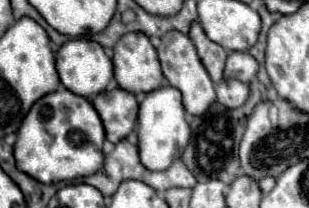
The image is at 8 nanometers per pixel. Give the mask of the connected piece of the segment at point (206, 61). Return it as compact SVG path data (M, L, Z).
M193 21L191 23L191 29L189 29L189 37L197 49L197 55L203 63L203 67L207 69L209 77L219 83L223 79L223 67L225 67L225 57L227 57L227 51L223 47L219 47L217 43L209 41L201 23L199 21Z

